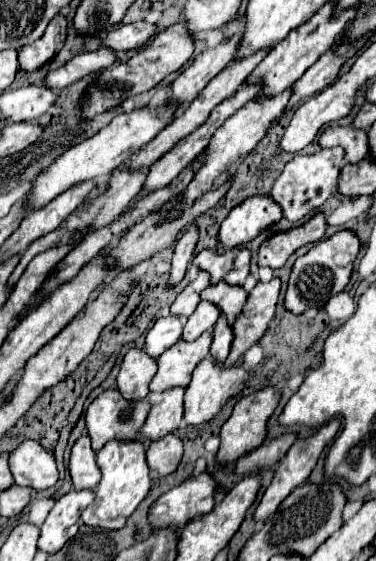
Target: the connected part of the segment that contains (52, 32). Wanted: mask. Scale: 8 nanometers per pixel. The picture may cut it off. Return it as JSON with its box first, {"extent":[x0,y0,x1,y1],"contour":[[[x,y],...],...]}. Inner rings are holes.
{"extent":[18,16,66,72],"contour":[[[56,16],[48,24],[48,28],[40,40],[24,46],[24,50],[18,50],[20,70],[34,72],[34,70],[42,68],[46,62],[50,62],[60,52],[60,48],[64,46],[64,40],[66,40],[66,20],[64,20],[64,16]]]}

